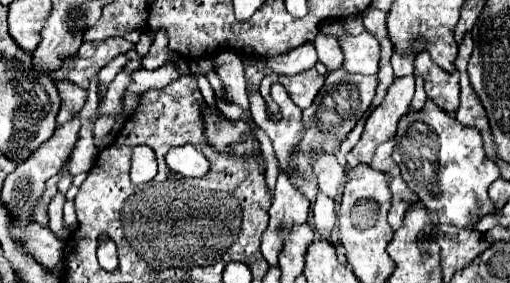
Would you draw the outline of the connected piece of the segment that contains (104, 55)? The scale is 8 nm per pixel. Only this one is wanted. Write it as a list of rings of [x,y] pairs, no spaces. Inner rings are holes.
[[[106,38],[102,42],[84,42],[82,48],[74,58],[70,58],[68,68],[60,68],[50,72],[54,80],[68,80],[84,90],[88,90],[90,80],[98,74],[102,66],[106,66],[114,56],[124,54],[132,50],[134,44],[130,44],[124,38]]]

